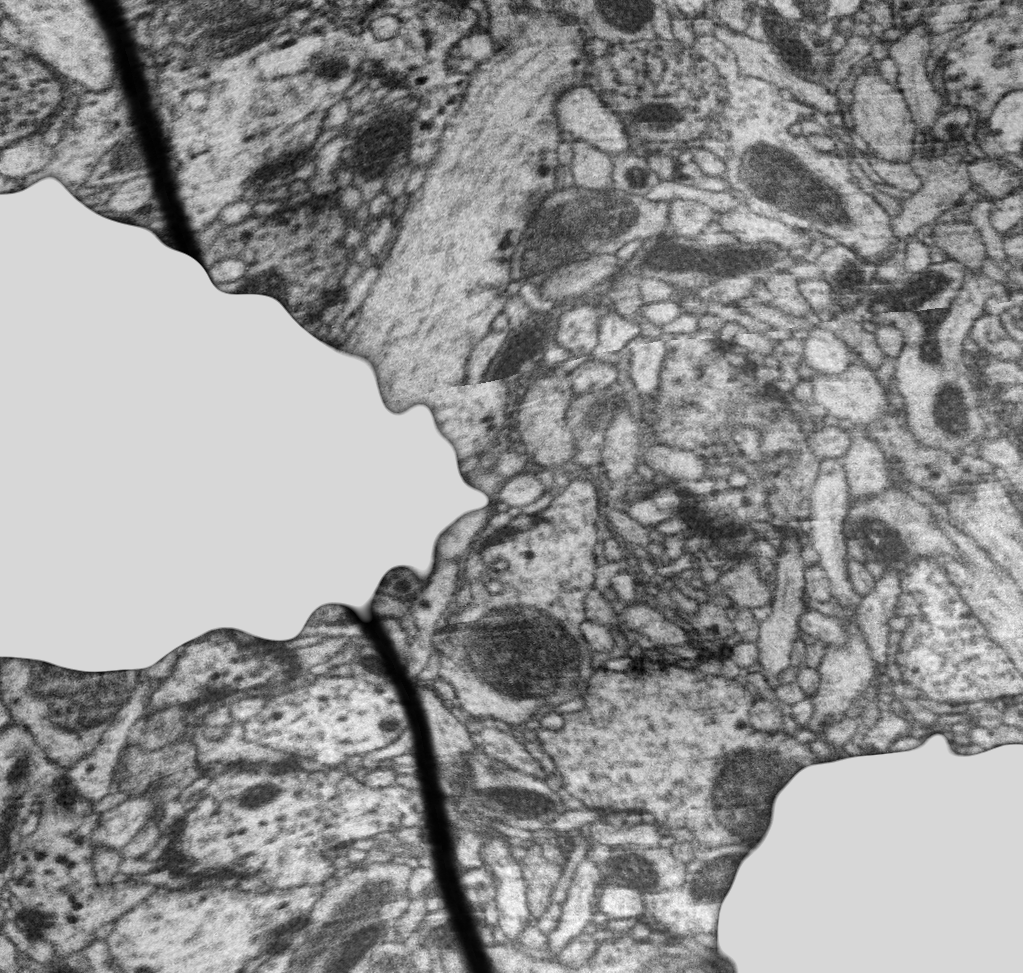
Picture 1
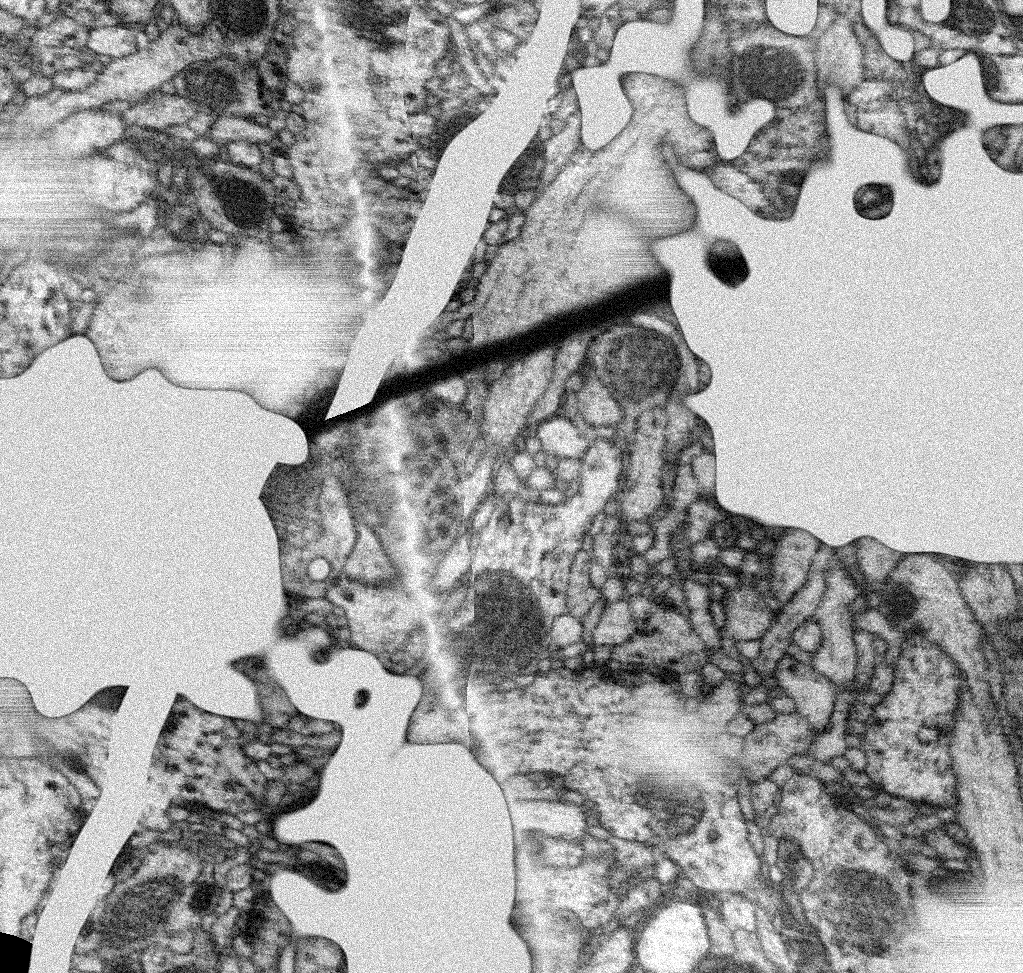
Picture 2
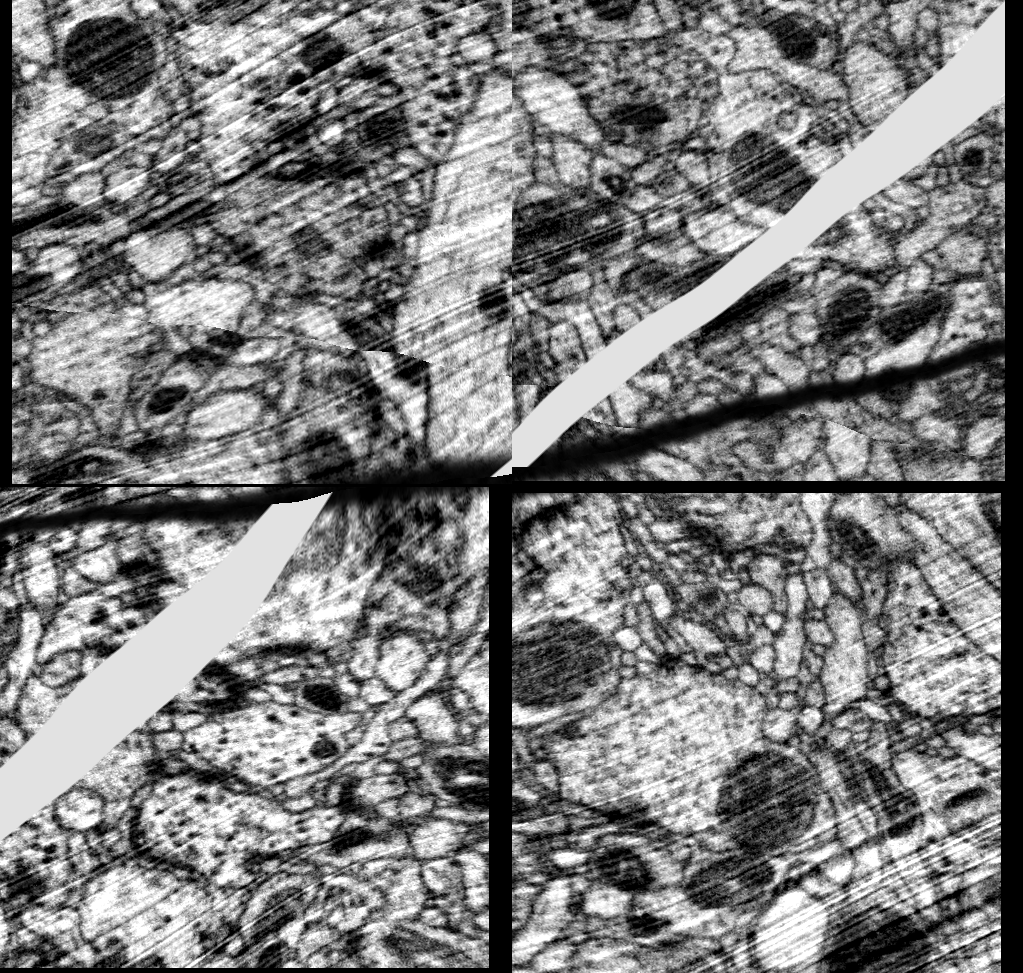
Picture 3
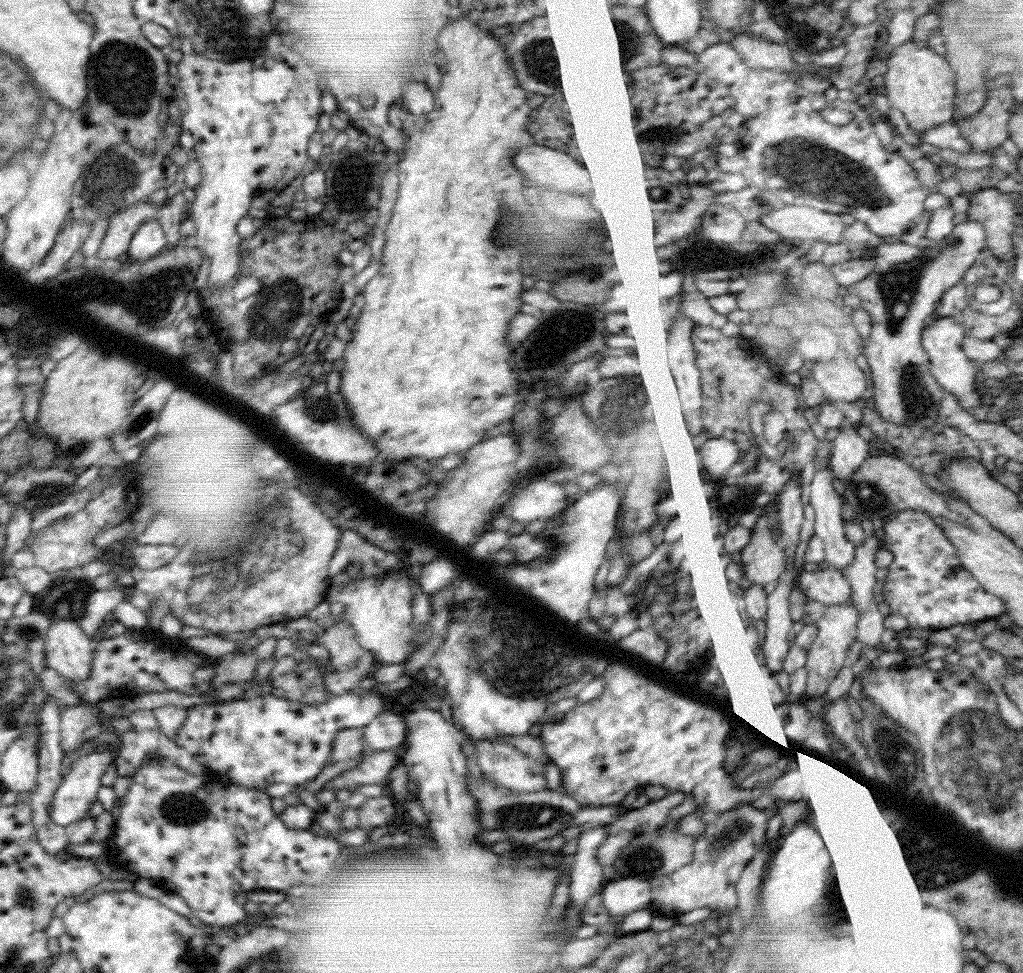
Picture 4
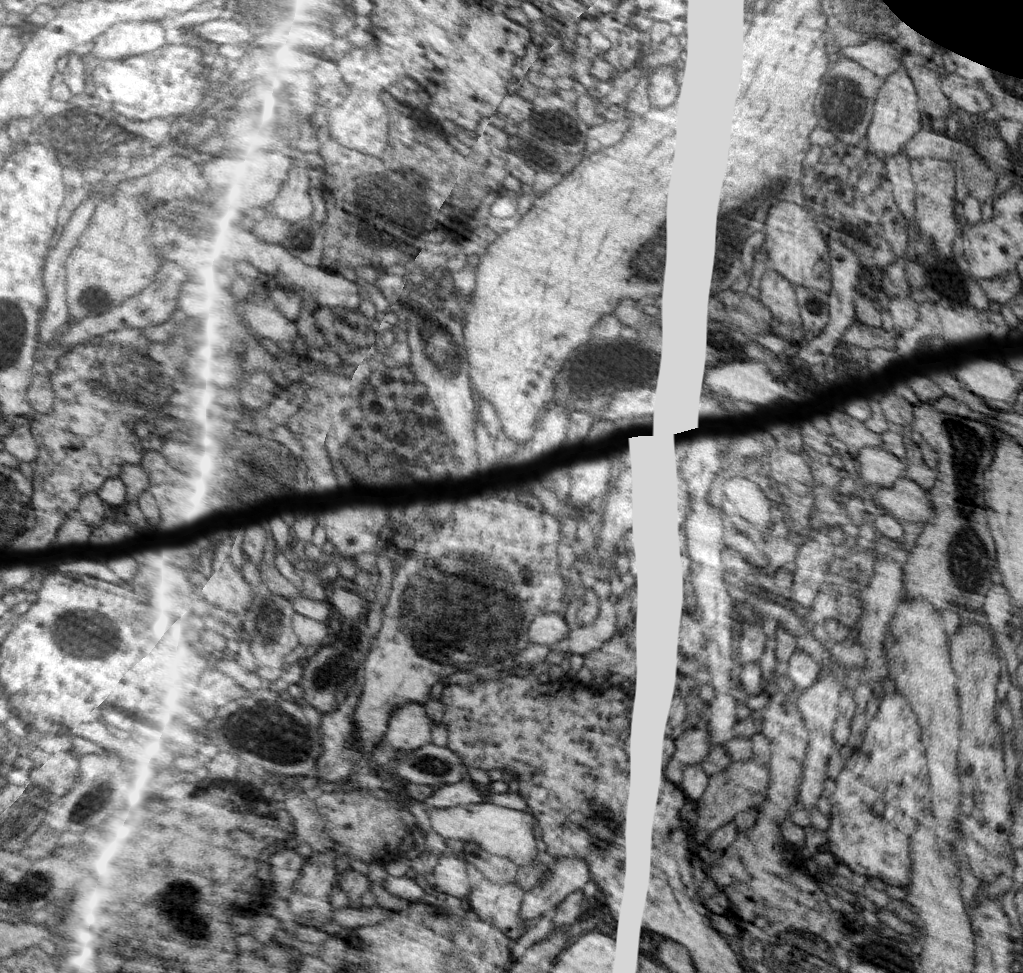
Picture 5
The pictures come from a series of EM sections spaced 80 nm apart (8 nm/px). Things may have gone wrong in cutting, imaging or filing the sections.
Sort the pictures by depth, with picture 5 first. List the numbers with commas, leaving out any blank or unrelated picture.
5, 2, 4, 1, 3

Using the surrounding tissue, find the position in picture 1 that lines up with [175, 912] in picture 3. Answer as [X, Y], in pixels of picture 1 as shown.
[222, 924]

